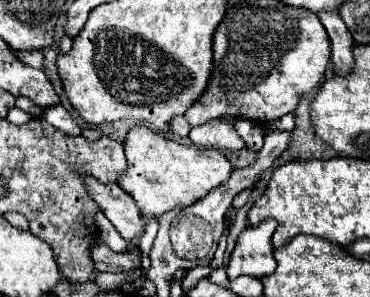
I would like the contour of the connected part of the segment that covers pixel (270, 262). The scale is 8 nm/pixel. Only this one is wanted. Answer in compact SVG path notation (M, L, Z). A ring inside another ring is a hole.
M267 218L259 226L247 226L239 234L227 266L229 280L241 274L261 278L275 270L277 262L273 258L273 244L271 244L271 236L275 228L277 228L277 220Z

